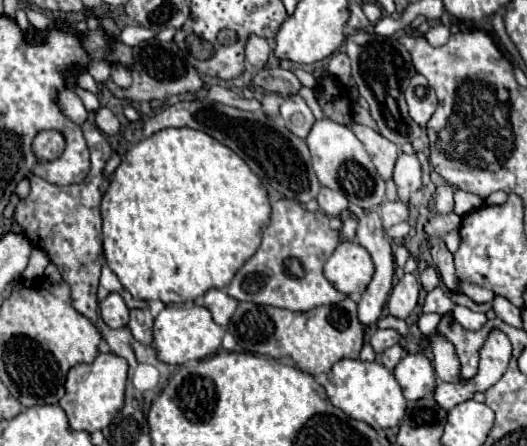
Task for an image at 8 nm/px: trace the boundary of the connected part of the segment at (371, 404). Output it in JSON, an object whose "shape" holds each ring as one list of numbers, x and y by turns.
{"shape":[[342,359,338,361,332,371,328,373,326,395,334,407,340,407,346,415,352,419,364,421,374,429,388,429,396,427,406,411,406,399,402,395,402,389,398,381,394,379,394,373,388,371,378,361,360,361,360,359]]}

